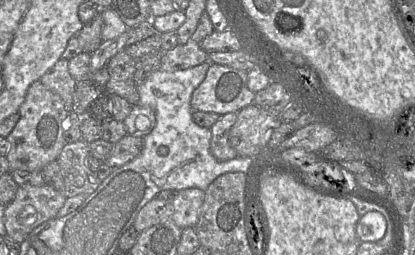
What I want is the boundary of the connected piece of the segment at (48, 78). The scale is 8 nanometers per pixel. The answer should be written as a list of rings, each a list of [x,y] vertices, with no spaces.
[[[60,58],[47,72],[41,77],[40,81],[50,90],[57,93],[63,100],[65,108],[72,112],[74,92],[78,82],[69,72],[69,61]]]

